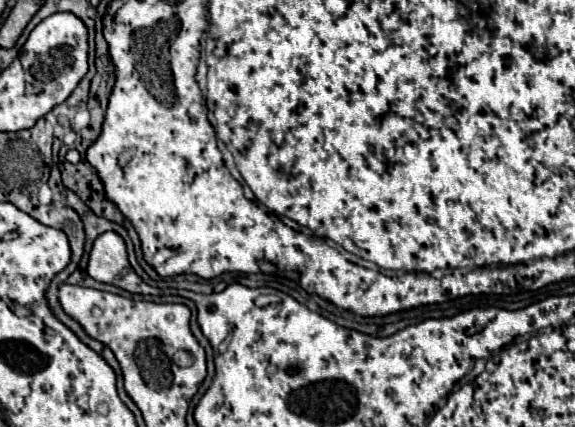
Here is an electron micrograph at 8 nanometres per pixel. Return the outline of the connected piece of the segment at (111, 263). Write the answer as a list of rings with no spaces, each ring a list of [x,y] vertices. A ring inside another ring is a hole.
[[[112,231],[100,235],[94,241],[90,261],[86,267],[88,275],[100,283],[110,283],[130,293],[150,293],[152,287],[146,285],[130,267],[124,239]]]

